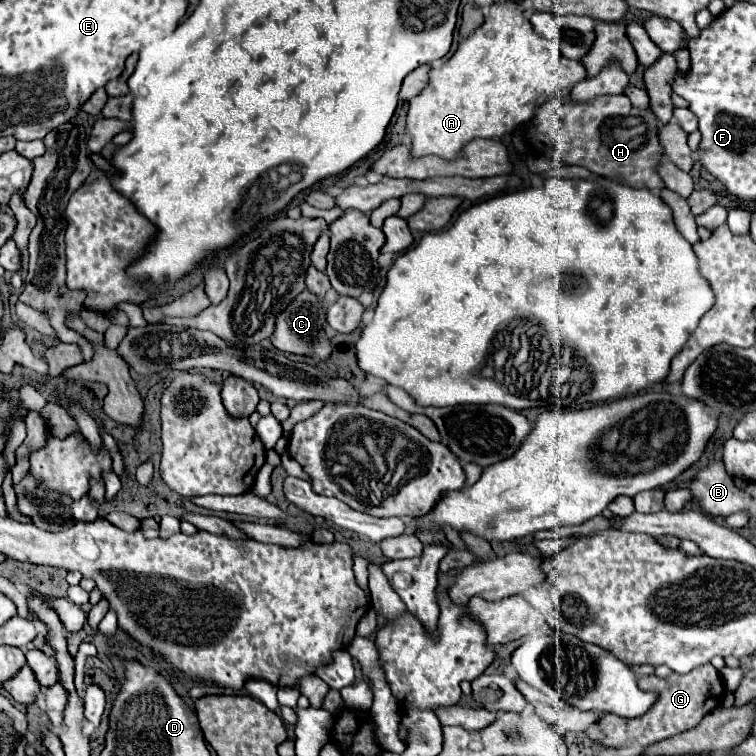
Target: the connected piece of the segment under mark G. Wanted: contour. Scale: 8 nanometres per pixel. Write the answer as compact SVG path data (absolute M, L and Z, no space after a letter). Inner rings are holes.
M704 664L700 668L694 668L688 674L670 674L668 678L658 678L654 674L640 678L638 680L640 690L656 692L656 696L658 696L656 704L640 718L622 718L616 714L602 714L600 720L596 722L596 726L606 734L600 740L600 744L610 746L610 748L624 748L634 742L638 742L642 746L650 746L654 742L666 740L670 736L676 736L680 732L694 728L710 712L710 708L706 704L706 700L712 696L710 684L716 684L716 706L720 706L722 696L724 696L724 684L722 684L718 670L712 664Z

